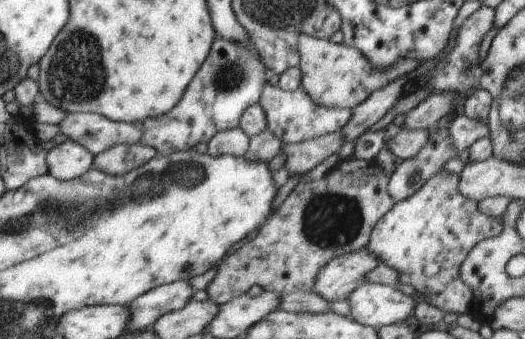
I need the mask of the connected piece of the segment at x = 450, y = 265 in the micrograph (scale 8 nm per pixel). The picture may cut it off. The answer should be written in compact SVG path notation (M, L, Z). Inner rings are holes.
M436 173L411 197L396 204L373 228L366 249L383 264L397 269L400 283L423 293L425 301L445 311L472 313L472 291L459 271L471 249L481 241L495 237L504 227L502 217L479 211L478 202L459 193L459 174Z

